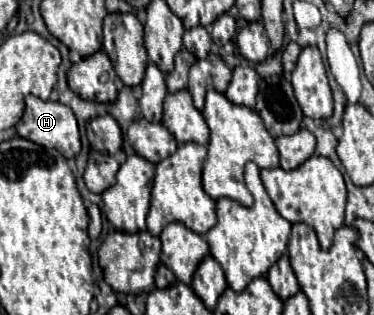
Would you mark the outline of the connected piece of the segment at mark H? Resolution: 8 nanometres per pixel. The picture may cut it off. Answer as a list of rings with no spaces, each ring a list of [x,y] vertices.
[[[28,96],[26,110],[18,122],[18,134],[44,148],[56,148],[64,158],[74,158],[80,152],[80,134],[74,112],[52,100]]]

